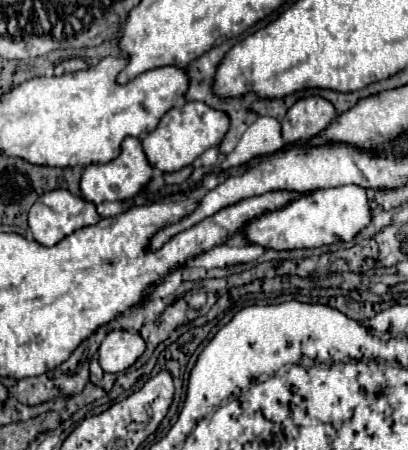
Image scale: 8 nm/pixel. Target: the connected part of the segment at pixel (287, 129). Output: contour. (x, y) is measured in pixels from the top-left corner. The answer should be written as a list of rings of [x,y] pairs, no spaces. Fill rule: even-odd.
[[[324,98],[298,100],[282,120],[282,138],[286,144],[306,142],[318,136],[336,118],[334,106]]]

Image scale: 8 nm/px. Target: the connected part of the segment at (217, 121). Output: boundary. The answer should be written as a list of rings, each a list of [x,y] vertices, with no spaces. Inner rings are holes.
[[[186,102],[182,108],[172,108],[162,116],[160,124],[142,138],[142,148],[152,168],[158,168],[160,172],[178,172],[184,166],[190,166],[204,150],[218,146],[226,132],[228,116],[224,116],[224,112],[200,102]]]

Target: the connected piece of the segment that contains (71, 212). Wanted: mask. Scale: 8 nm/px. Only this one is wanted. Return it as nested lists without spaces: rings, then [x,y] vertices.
[[[68,190],[46,192],[36,200],[36,204],[30,208],[30,214],[28,214],[28,226],[34,234],[34,240],[42,246],[54,246],[62,238],[70,236],[74,230],[94,226],[98,222],[100,222],[100,216],[96,212],[96,206],[92,202],[82,200],[80,196],[72,196]]]

